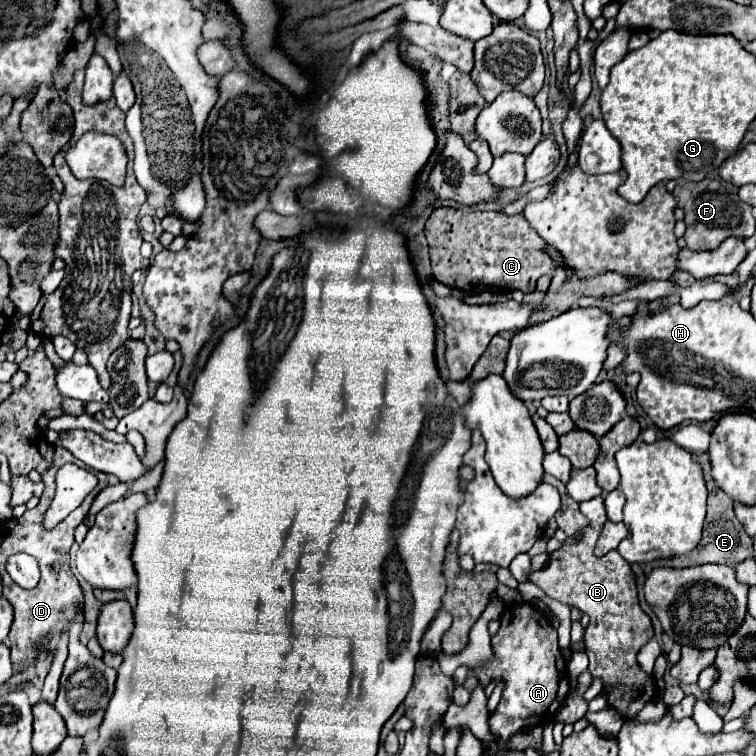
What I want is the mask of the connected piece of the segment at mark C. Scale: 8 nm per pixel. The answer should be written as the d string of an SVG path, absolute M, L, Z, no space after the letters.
M438 207L426 221L426 239L430 247L432 271L434 277L450 287L466 289L466 293L482 293L482 291L534 291L538 277L552 275L554 263L542 253L542 239L530 227L522 215L504 215L502 211L462 211L454 207Z

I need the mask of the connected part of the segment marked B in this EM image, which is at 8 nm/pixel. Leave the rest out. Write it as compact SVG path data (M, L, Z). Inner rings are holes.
M590 525L580 529L578 535L580 539L576 543L564 543L560 549L552 551L548 565L542 571L532 573L530 581L548 597L588 613L590 623L584 633L584 643L590 659L590 673L604 681L608 703L618 709L622 717L631 719L638 709L636 703L640 703L642 709L646 701L656 697L654 679L646 675L636 661L642 645L654 637L654 627L638 603L636 577L630 563L626 563L618 551L596 557L592 551L600 533Z

